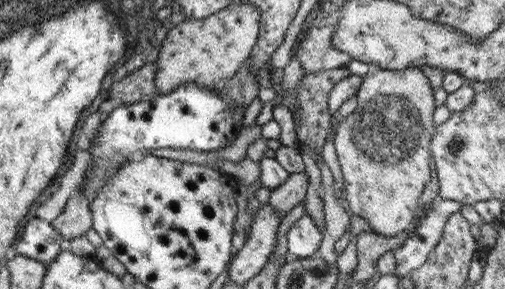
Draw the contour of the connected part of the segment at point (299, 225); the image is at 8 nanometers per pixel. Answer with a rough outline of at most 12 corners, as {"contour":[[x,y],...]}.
{"contour":[[305,213],[289,227],[287,255],[307,259],[323,243],[321,227]]}

